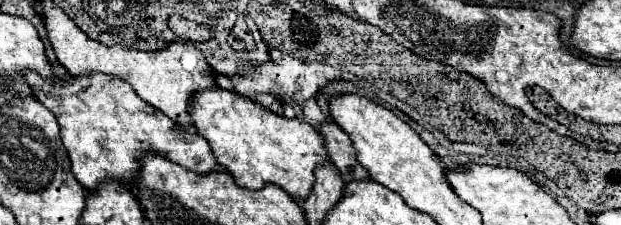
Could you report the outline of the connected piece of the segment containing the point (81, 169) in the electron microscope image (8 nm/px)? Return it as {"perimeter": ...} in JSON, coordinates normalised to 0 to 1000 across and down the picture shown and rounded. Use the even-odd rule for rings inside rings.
{"perimeter":[[[42,316],[35,342],[48,369],[55,431],[87,502],[100,636],[116,716],[116,769],[138,840],[151,840],[167,796],[190,796],[213,822],[222,796],[222,707],[235,680],[258,680],[316,769],[335,769],[348,733],[332,618],[229,449],[196,351],[167,324],[135,324],[113,342],[113,360],[93,342],[77,360],[55,316]]]}

